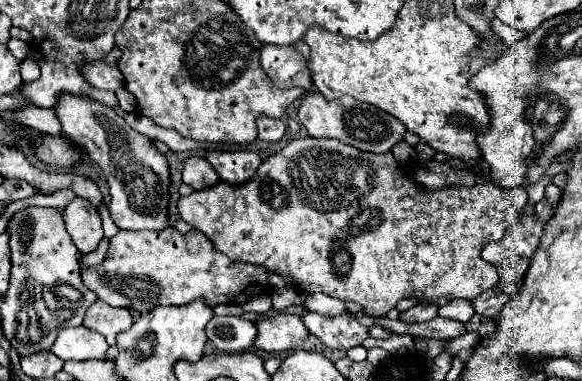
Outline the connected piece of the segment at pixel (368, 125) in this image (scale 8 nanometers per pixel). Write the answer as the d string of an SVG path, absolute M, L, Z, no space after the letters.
M319 91L307 93L303 97L303 105L299 107L299 121L311 137L333 137L333 139L339 139L341 143L347 143L347 145L357 147L367 153L391 151L391 147L395 143L403 141L403 135L407 131L399 119L395 119L393 115L389 115L387 111L383 111L375 105L355 101L353 97L351 97L351 101L345 101L345 97L327 101Z

